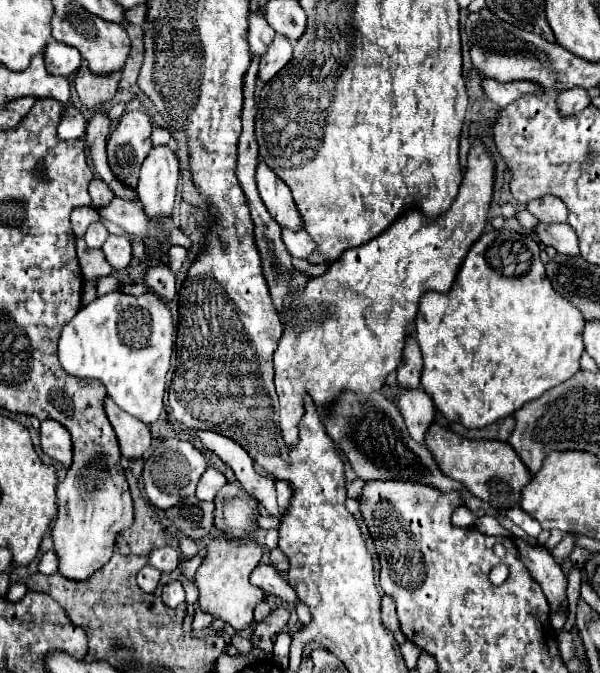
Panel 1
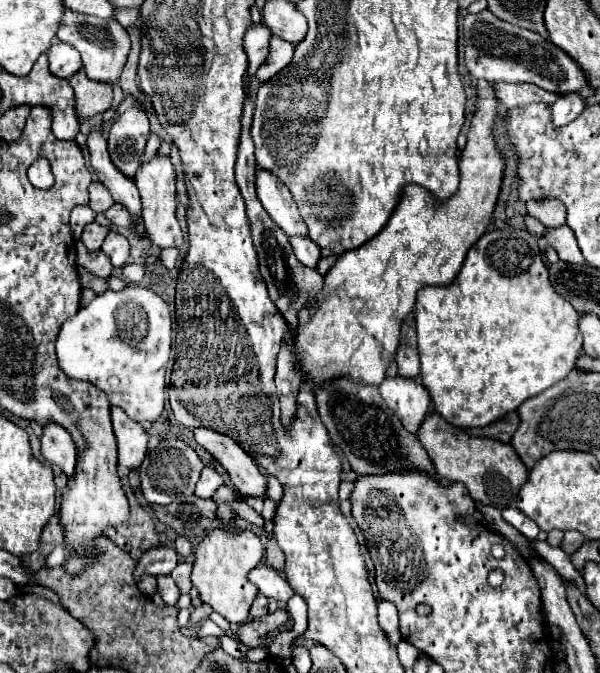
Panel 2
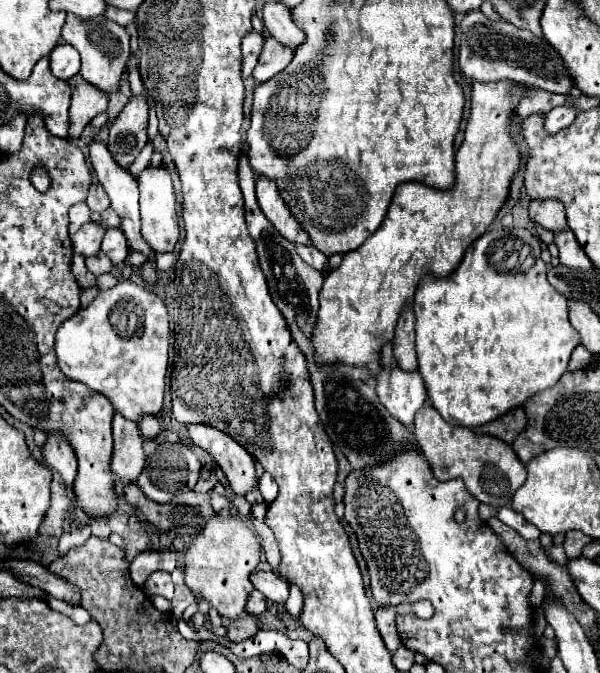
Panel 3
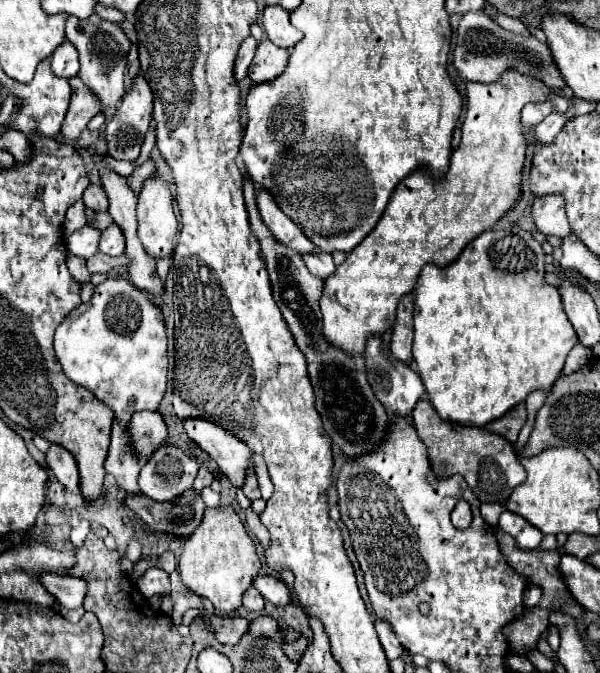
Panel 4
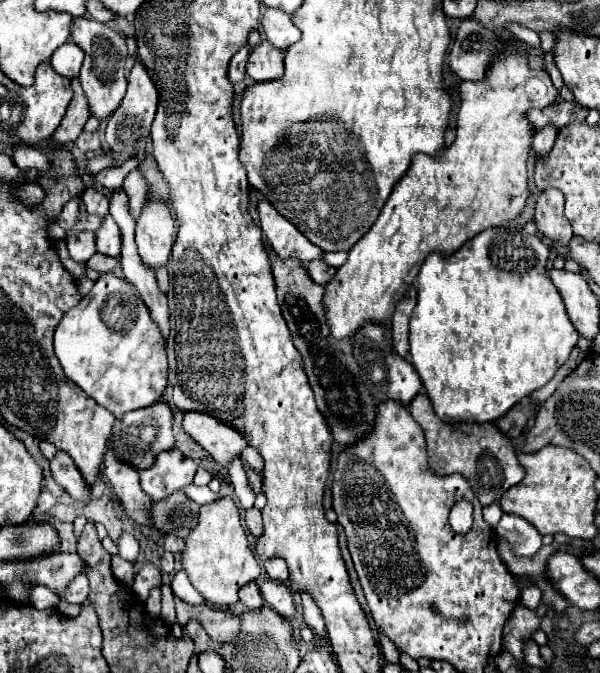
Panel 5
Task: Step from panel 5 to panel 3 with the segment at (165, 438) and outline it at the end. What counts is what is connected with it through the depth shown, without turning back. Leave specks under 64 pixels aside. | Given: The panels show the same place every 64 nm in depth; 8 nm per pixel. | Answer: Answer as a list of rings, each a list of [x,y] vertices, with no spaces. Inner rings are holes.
[[[144,416],[144,420],[140,420],[138,424],[140,424],[140,432],[144,438],[154,438],[162,430],[156,416]]]

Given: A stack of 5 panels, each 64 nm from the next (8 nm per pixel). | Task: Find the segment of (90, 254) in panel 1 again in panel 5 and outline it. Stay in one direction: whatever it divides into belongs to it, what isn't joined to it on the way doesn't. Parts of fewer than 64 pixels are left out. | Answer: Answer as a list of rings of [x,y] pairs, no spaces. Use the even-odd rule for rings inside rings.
[[[94,254],[94,256],[86,262],[88,268],[98,270],[100,274],[106,274],[106,272],[114,270],[116,264],[118,264],[118,258],[108,258],[108,256],[104,256],[104,254]]]

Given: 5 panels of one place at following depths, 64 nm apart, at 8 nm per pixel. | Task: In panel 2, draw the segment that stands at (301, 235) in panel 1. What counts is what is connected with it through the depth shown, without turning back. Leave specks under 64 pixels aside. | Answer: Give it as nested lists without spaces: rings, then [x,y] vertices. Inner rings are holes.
[[[288,236],[288,242],[302,264],[310,268],[316,266],[316,262],[320,260],[320,248],[316,242],[312,242],[308,236]]]

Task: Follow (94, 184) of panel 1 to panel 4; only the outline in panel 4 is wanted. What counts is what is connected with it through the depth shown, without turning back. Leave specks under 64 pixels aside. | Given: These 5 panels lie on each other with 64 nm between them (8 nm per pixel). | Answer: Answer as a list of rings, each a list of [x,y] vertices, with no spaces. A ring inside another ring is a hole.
[[[88,186],[84,192],[84,204],[86,208],[94,210],[94,212],[104,212],[108,208],[108,198],[106,192],[102,190],[102,186]]]

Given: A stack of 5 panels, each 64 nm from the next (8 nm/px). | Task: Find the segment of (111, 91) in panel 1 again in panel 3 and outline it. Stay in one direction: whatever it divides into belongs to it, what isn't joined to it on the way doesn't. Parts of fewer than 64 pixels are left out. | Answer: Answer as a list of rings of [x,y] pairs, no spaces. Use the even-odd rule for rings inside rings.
[[[80,74],[72,76],[68,80],[72,86],[72,106],[70,106],[70,116],[72,116],[72,128],[70,128],[70,138],[80,138],[84,126],[100,112],[106,112],[108,108],[108,94],[102,92],[100,88],[94,88],[88,84]]]

